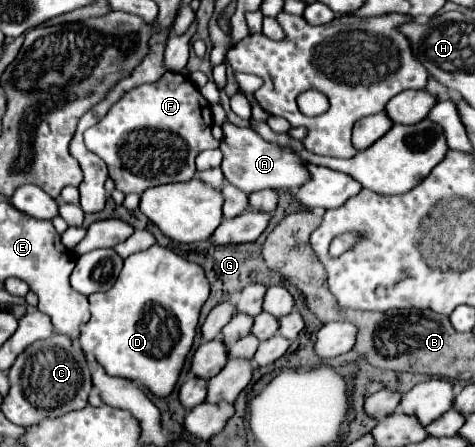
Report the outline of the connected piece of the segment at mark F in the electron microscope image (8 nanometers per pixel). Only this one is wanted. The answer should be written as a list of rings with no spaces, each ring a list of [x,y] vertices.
[[[167,71],[159,81],[141,85],[119,103],[89,131],[85,145],[109,167],[109,177],[119,191],[143,193],[149,187],[191,181],[195,177],[195,157],[205,149],[217,149],[219,141],[211,135],[211,107],[187,75]]]

